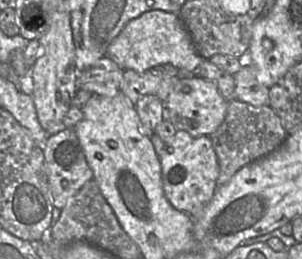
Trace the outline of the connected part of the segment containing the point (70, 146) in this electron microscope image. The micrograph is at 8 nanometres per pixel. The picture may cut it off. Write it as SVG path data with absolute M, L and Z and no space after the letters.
M66 128L50 136L43 146L44 170L55 208L62 209L83 185L93 179L78 137L72 128Z

